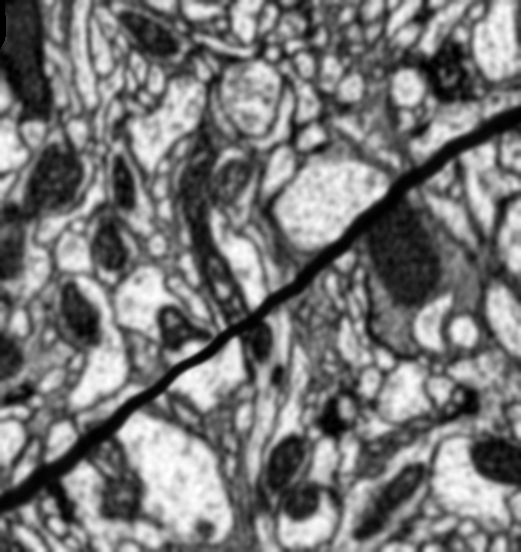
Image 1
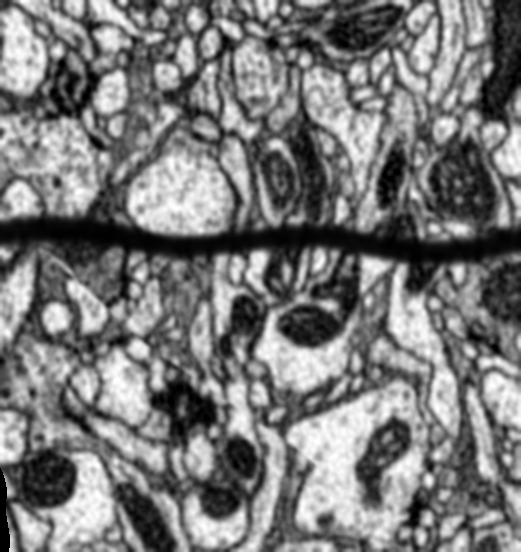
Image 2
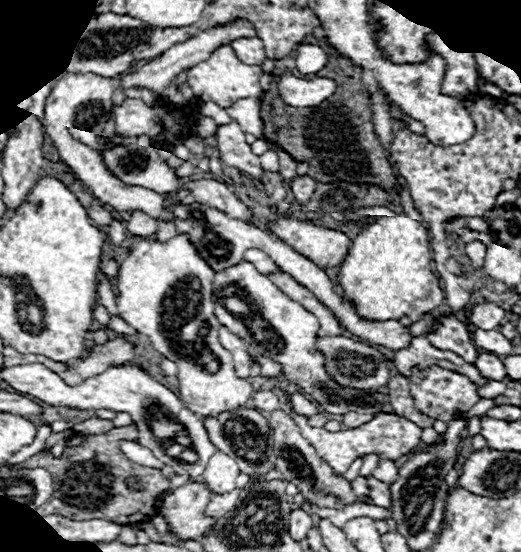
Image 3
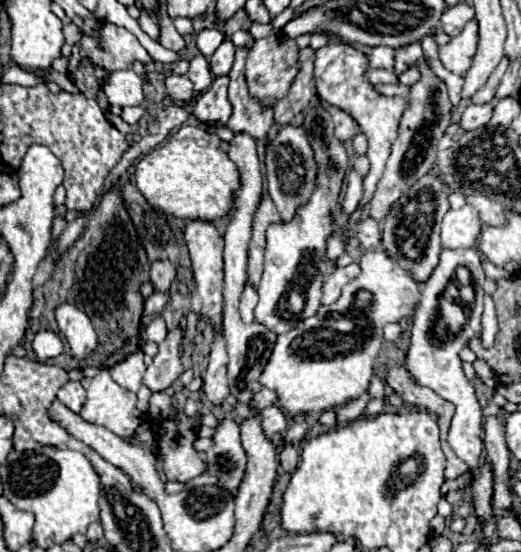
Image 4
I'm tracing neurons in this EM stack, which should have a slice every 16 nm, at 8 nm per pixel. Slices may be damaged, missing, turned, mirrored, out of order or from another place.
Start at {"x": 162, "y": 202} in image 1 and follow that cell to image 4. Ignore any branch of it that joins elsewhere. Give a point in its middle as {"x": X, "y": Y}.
{"x": 354, "y": 193}

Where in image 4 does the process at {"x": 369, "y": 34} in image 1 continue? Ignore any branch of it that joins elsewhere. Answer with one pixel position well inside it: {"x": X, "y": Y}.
{"x": 148, "y": 24}

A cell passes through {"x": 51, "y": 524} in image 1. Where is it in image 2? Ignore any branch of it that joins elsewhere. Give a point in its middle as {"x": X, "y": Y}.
{"x": 421, "y": 536}

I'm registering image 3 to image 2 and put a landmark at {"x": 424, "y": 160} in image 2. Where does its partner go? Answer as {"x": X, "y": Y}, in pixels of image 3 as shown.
{"x": 288, "y": 495}

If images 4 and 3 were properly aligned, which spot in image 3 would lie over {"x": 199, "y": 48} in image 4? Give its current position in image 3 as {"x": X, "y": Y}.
{"x": 517, "y": 355}

